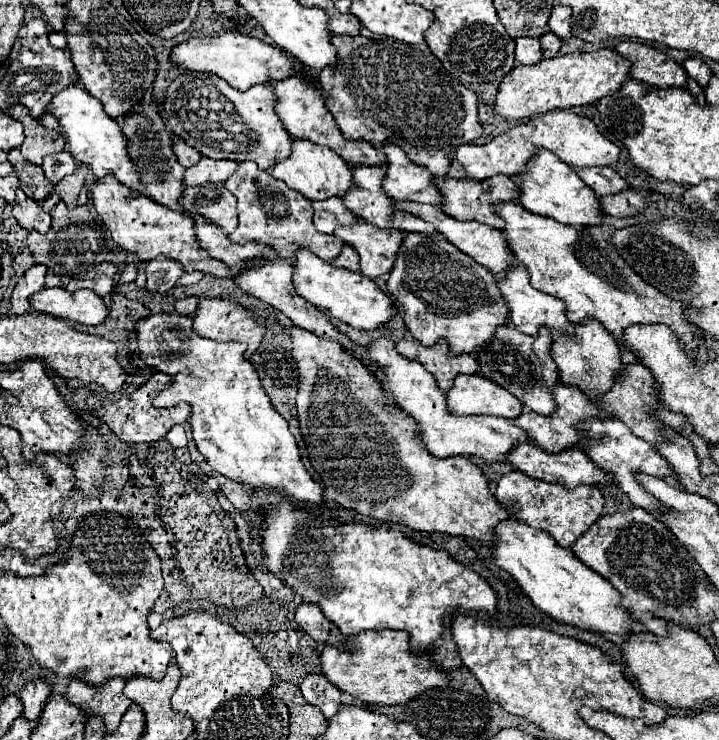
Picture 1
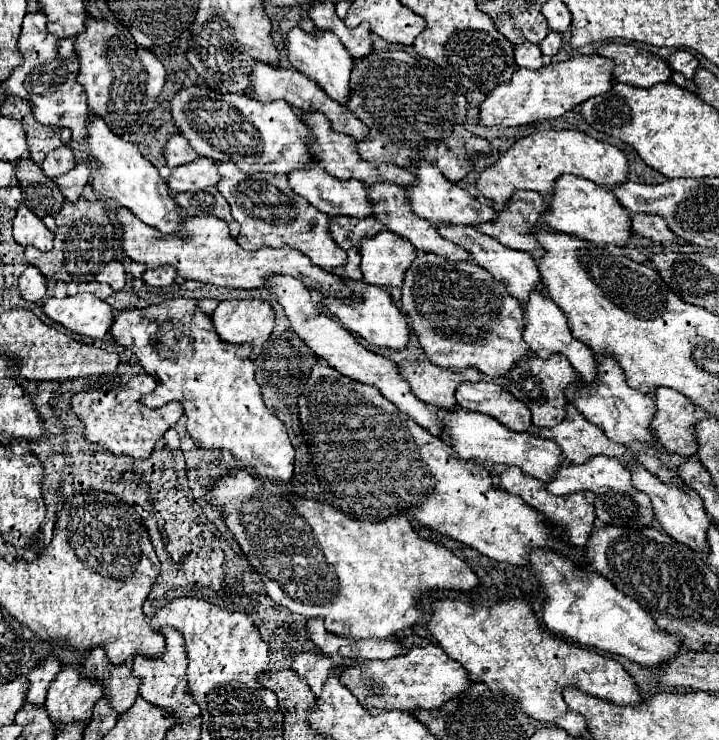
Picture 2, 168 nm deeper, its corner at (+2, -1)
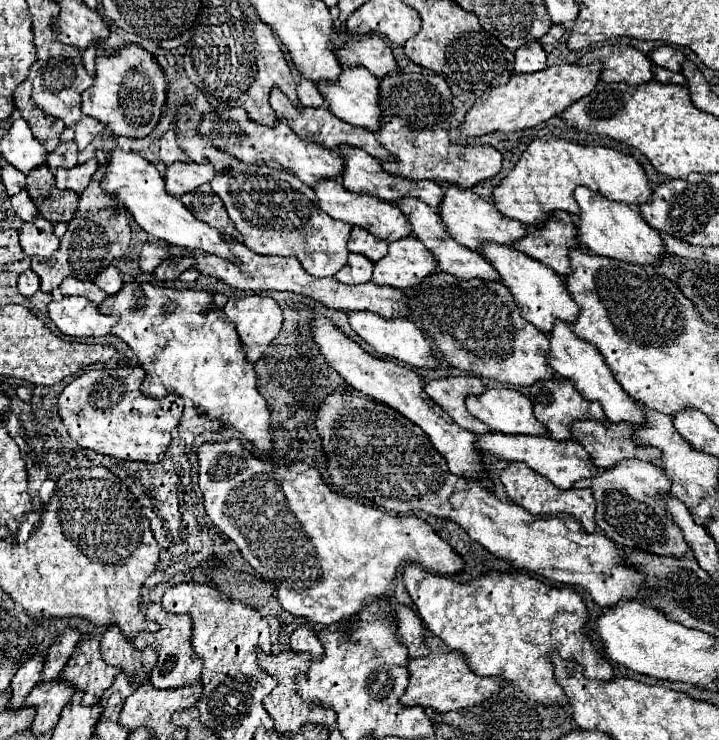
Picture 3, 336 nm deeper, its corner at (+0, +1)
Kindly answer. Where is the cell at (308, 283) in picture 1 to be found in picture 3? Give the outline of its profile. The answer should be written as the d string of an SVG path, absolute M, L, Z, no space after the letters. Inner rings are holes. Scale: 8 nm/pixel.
M352 311L352 313L348 313L348 319L350 319L352 329L370 347L374 347L380 355L398 359L398 361L402 361L410 367L418 367L418 369L436 369L438 367L438 361L434 359L428 339L424 339L422 331L410 319L382 319L380 315L374 315L368 311Z

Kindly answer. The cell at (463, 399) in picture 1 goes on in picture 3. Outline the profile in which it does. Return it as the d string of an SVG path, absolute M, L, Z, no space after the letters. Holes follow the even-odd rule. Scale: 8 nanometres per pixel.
M488 389L482 397L466 399L466 405L494 433L548 435L546 427L532 413L532 401L516 389Z

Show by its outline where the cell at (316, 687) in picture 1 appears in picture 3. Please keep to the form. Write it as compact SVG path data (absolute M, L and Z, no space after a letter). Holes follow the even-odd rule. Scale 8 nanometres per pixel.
M298 625L296 627L296 631L290 637L290 647L294 651L298 651L298 653L308 651L312 657L320 657L322 651L324 651L324 647L320 645L320 641L316 639L316 633L308 625Z

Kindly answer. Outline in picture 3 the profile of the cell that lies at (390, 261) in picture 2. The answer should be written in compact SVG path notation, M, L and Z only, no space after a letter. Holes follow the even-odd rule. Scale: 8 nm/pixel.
M416 237L394 241L388 247L390 251L386 259L374 263L372 281L376 285L408 289L438 271L438 261Z

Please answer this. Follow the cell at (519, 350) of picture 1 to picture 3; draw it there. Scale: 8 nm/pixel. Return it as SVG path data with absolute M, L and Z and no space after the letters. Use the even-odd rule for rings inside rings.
M566 379L538 381L538 383L534 383L532 387L528 387L526 391L528 391L528 397L530 397L532 405L534 405L534 415L536 415L536 419L538 419L542 425L546 425L548 435L550 435L552 439L556 439L556 441L568 441L568 439L572 439L570 427L572 427L574 421L584 421L584 419L604 421L604 423L608 421L606 415L604 415L604 411L602 411L602 407L600 407L600 403L596 403L596 401L586 401L586 399L576 391L576 387L574 387L570 381L566 381Z

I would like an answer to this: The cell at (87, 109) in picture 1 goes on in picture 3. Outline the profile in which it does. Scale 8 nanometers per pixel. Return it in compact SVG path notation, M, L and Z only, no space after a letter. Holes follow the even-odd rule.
M120 147L110 155L110 165L106 167L106 175L102 177L100 185L108 193L112 191L120 203L124 203L130 213L134 215L136 223L150 235L150 239L160 239L170 245L182 247L182 249L200 249L210 255L228 259L232 263L240 263L238 257L230 251L230 245L224 241L224 237L210 225L198 221L184 205L180 199L172 197L164 189L164 179L160 177L158 169L142 159L136 153L126 153Z

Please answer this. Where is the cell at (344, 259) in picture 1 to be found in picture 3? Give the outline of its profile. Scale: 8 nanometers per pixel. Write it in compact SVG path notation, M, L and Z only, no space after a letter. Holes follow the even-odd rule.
M350 253L348 263L334 275L334 279L338 279L340 283L346 283L346 285L368 283L372 279L372 269L374 269L374 265L364 255Z

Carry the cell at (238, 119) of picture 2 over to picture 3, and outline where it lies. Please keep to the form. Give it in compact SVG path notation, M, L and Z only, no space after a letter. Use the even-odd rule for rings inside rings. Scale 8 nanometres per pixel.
M208 113L202 121L202 129L206 135L210 135L210 141L222 151L230 151L234 157L238 157L242 163L248 165L270 165L278 163L282 171L292 171L300 181L304 181L308 187L314 187L322 179L336 179L344 171L344 159L336 151L324 151L324 147L314 147L314 143L302 141L288 125L286 121L280 121L276 127L264 127L258 123L252 123L246 119L246 113L242 113L240 121L216 121L216 113Z

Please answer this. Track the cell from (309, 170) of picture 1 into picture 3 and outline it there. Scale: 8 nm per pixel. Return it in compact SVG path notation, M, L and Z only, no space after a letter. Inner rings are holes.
M336 179L336 181L322 181L322 183L318 183L318 187L314 187L314 191L316 191L318 199L320 199L322 211L326 211L332 219L346 221L350 225L362 227L362 229L370 231L372 235L376 235L378 239L384 239L388 243L412 235L412 229L410 229L408 219L402 215L402 211L396 205L382 203L380 199L368 197L368 195L354 195L354 193L350 193L350 191L346 191L342 187L340 179Z

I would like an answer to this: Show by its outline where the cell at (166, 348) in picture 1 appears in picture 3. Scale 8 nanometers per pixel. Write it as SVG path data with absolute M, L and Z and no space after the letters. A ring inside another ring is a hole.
M130 279L116 295L106 297L98 309L118 315L112 333L136 353L140 367L146 371L144 395L162 399L176 393L192 399L204 415L234 427L260 451L270 451L270 411L256 389L254 365L242 351L236 327L214 305L210 291L156 287Z

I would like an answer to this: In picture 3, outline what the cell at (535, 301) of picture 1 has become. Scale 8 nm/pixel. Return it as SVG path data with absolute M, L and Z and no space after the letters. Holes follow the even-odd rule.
M556 323L552 333L548 335L548 339L550 339L550 353L548 353L550 367L562 379L572 381L574 387L586 399L600 401L600 405L606 411L606 417L608 417L610 423L622 423L622 421L628 421L628 423L634 423L634 425L644 425L646 423L646 415L642 415L644 409L634 399L630 399L630 395L626 395L622 385L616 381L612 369L606 365L604 357L596 351L594 345L578 339L566 323Z

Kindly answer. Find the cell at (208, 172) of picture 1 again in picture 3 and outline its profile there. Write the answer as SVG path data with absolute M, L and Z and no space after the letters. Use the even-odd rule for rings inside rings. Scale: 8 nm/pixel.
M172 163L166 167L164 181L166 191L174 197L182 197L184 193L194 191L196 187L210 183L214 177L214 169L210 165L200 163Z

